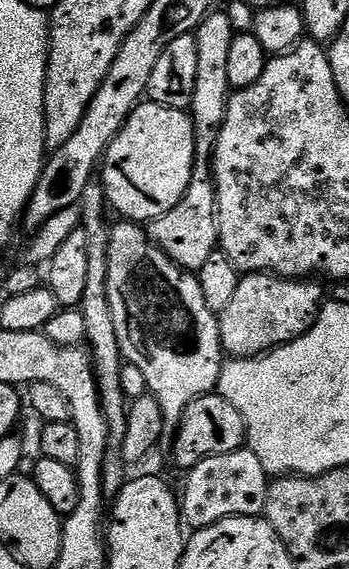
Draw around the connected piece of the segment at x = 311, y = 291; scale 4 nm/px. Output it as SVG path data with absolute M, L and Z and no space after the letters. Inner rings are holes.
M246 274L240 280L228 308L218 315L223 351L230 358L258 355L304 336L322 311L324 295L314 280L279 278L277 274Z

